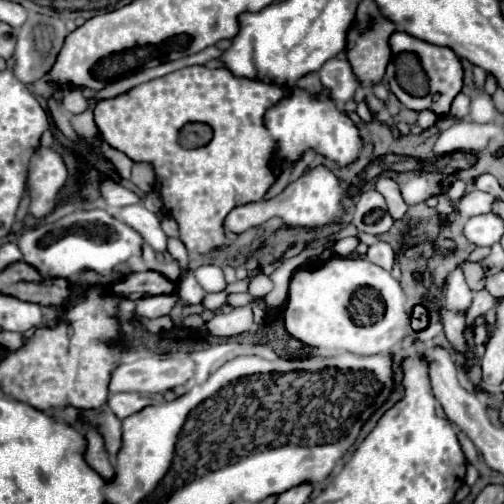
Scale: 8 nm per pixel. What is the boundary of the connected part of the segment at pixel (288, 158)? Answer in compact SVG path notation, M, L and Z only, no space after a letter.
M291 90L277 106L267 110L265 126L277 138L277 154L281 164L299 160L305 150L315 148L319 154L335 160L339 166L347 166L355 162L361 152L359 130L353 126L351 118L335 108L325 90L319 96L311 96L303 90Z

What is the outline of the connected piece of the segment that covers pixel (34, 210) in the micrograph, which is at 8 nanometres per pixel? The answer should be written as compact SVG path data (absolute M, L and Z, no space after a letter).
M39 148L29 164L27 184L31 186L29 212L35 218L43 218L55 206L61 186L67 182L67 168L61 156L51 148Z

